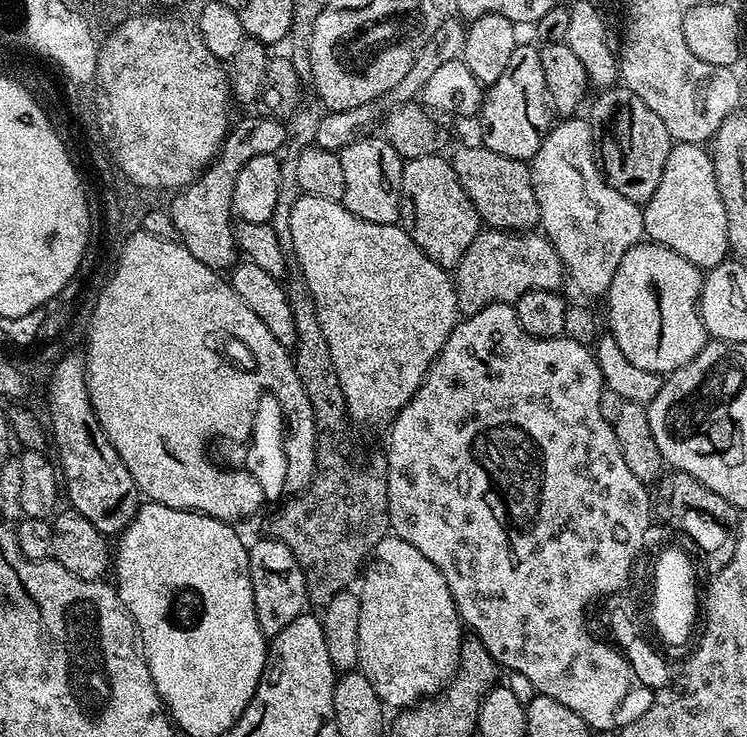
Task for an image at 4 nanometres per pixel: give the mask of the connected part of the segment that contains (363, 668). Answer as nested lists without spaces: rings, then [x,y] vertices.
[[[389,534],[382,538],[382,542],[378,542],[378,546],[372,552],[366,567],[363,569],[362,579],[359,581],[359,584],[358,671],[372,683],[380,701],[389,709],[403,710],[421,703],[425,698],[431,698],[443,692],[448,687],[449,680],[455,676],[456,669],[460,666],[460,646],[462,643],[460,628],[462,629],[462,621],[460,619],[460,609],[457,608],[454,598],[450,594],[450,586],[446,586],[446,578],[438,570],[438,566],[434,566],[434,562],[430,562],[430,558],[425,558],[415,546],[410,546],[410,542],[406,542],[394,534]]]

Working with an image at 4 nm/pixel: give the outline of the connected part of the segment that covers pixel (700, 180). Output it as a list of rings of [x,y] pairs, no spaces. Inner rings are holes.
[[[673,143],[658,190],[654,190],[642,211],[645,237],[682,254],[696,268],[716,268],[729,255],[726,210],[718,194],[711,155],[700,144]]]

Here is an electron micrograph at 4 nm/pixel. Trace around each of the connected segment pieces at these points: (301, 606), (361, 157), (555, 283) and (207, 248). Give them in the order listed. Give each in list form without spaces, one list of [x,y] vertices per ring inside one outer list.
[[[263,538],[248,549],[248,569],[250,582],[254,590],[254,614],[258,618],[258,626],[266,638],[282,634],[294,618],[305,615],[308,604],[308,587],[304,581],[302,566],[298,566],[298,558],[281,540]]]
[[[380,134],[359,136],[341,148],[338,155],[342,162],[342,178],[346,182],[342,201],[344,208],[366,222],[400,224],[400,191],[405,161],[391,142]]]
[[[488,228],[487,230],[482,230],[474,238],[474,242],[470,242],[470,246],[466,250],[466,254],[462,254],[462,258],[458,261],[454,269],[454,283],[456,285],[456,306],[457,309],[464,316],[472,316],[478,310],[482,310],[486,306],[491,304],[510,304],[515,305],[518,298],[522,298],[522,294],[526,294],[532,288],[541,288],[542,290],[550,290],[551,292],[557,291],[561,286],[560,283],[565,283],[566,273],[564,270],[564,264],[558,258],[558,254],[554,250],[554,246],[548,240],[548,237],[543,234],[537,234],[535,231],[529,230],[527,232],[501,232],[499,228]]]
[[[268,114],[263,115],[248,116],[237,124],[235,121],[225,136],[216,159],[200,173],[198,179],[173,195],[176,197],[172,200],[170,211],[179,243],[183,244],[186,250],[190,250],[190,254],[194,254],[194,258],[198,258],[198,262],[202,262],[207,268],[228,270],[238,260],[232,210],[234,182],[238,170],[246,162],[250,162],[250,158],[279,153],[279,148],[281,151],[288,143],[289,134],[285,121]]]

